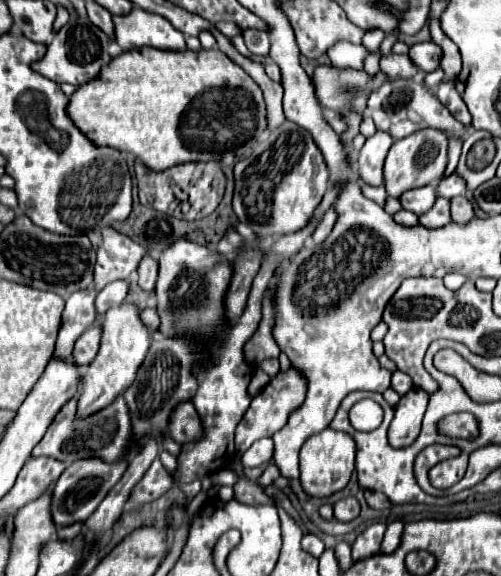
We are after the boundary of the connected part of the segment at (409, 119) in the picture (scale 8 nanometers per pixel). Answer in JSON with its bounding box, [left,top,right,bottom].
[367,79,467,139]

